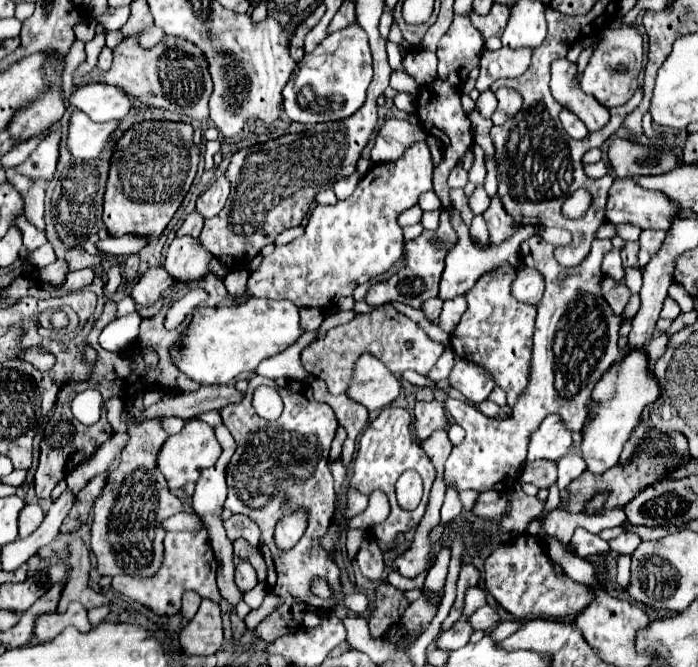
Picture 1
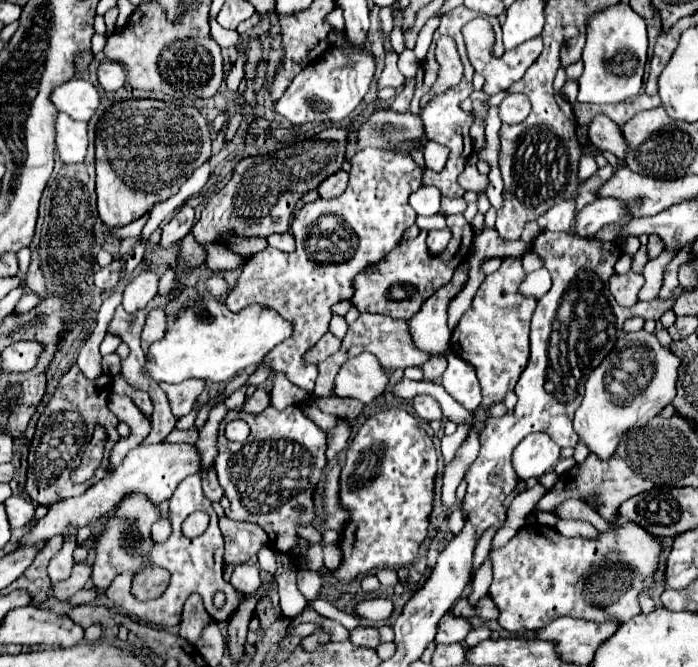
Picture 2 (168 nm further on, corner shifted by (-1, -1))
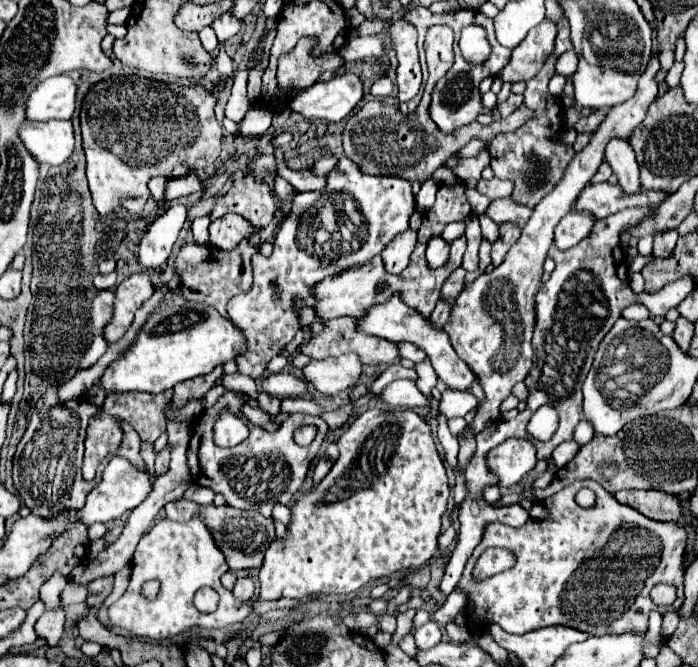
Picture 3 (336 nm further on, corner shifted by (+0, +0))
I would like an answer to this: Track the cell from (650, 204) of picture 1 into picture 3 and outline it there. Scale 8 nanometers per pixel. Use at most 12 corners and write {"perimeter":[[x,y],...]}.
{"perimeter":[[570,211],[556,227],[554,245],[570,249],[594,227],[588,213]]}

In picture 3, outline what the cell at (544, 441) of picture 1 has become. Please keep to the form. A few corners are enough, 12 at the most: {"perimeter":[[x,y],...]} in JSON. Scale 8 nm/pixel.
{"perimeter":[[508,439],[486,455],[500,487],[512,487],[536,465],[528,439]]}

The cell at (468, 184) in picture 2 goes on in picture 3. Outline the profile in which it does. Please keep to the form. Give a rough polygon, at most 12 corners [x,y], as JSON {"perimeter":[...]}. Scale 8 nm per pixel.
{"perimeter":[[498,177],[480,179],[478,191],[488,199],[510,197],[514,183]]}

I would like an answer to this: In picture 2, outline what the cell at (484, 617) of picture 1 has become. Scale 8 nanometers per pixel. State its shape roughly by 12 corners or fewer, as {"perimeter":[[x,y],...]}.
{"perimeter":[[445,614],[435,642],[461,642],[471,632],[469,618]]}

